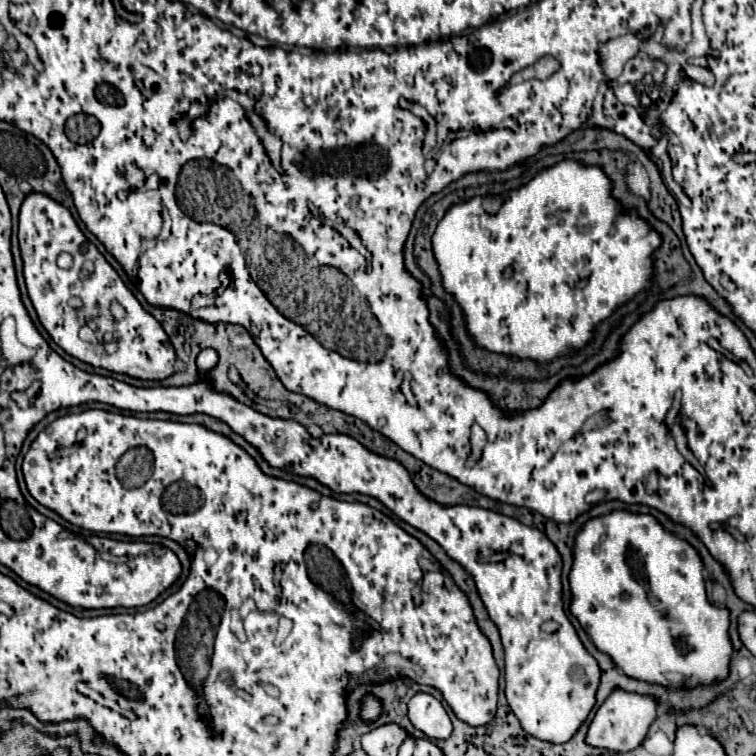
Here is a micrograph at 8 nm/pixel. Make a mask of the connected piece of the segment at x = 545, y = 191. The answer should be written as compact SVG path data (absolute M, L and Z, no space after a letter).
M560 160L558 164L550 166L550 168L542 168L534 178L530 178L524 186L506 192L508 196L504 196L504 202L500 206L500 210L496 214L490 214L484 210L482 202L484 196L474 196L468 198L462 204L454 204L444 218L438 222L434 236L432 236L432 252L434 258L438 262L438 272L442 276L442 286L448 294L454 294L458 306L462 308L464 320L466 320L466 330L470 334L470 338L474 340L474 344L482 350L490 350L494 354L504 354L504 356L512 356L518 360L534 360L540 364L548 364L558 356L566 356L572 350L580 350L584 348L590 340L594 340L594 328L598 322L606 320L608 316L612 316L618 306L626 304L630 298L634 298L638 292L642 290L650 290L652 288L652 278L654 278L654 252L660 248L662 244L662 236L644 220L640 218L634 210L628 212L626 216L620 212L620 204L616 198L612 198L612 180L604 174L602 166L586 166L578 160Z

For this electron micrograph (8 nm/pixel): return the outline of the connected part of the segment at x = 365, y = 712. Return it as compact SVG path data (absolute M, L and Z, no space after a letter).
M366 694L360 702L360 718L366 724L372 724L380 718L380 714L382 714L382 702L374 694Z

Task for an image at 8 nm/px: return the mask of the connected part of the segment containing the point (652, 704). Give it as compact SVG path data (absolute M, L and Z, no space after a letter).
M614 690L608 696L608 700L600 706L600 710L596 712L596 716L590 724L588 744L598 746L598 748L608 748L614 752L630 752L644 742L644 738L650 730L650 724L656 720L656 712L658 712L658 700L654 696L642 696L642 694L634 694L634 692Z

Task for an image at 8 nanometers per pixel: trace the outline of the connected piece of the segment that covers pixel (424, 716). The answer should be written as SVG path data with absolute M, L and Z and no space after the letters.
M418 692L408 702L408 718L416 730L422 730L432 740L444 740L452 734L452 722L442 702L432 694Z

